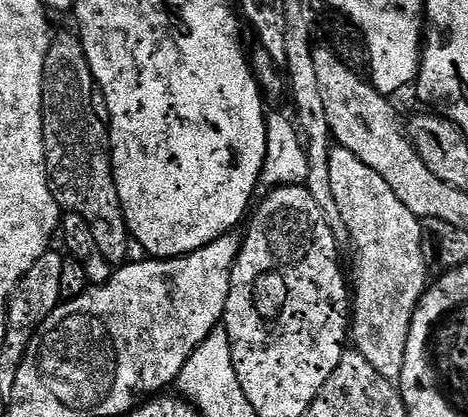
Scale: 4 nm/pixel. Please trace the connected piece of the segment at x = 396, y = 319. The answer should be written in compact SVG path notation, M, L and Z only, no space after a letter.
M333 146L330 153L330 187L338 205L342 221L346 223L350 242L356 247L356 271L352 295L350 339L355 350L363 355L380 375L390 382L400 378L405 363L406 342L414 311L420 305L430 281L430 270L422 255L421 218L418 218L394 194L382 175L362 163L356 155L340 146Z

